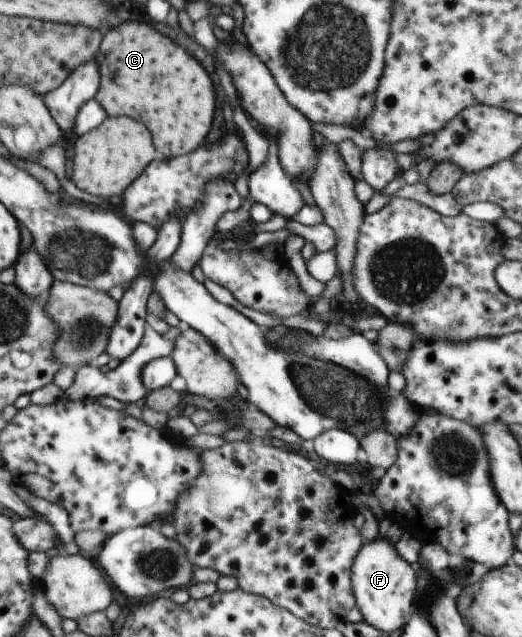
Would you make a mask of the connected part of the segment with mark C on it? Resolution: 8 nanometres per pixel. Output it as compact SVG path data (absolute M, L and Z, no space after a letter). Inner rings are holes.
M130 20L124 21L104 34L100 51L95 59L98 61L102 75L96 99L102 103L109 117L128 115L132 119L140 119L146 127L152 129L152 135L156 139L156 149L164 153L159 156L172 159L172 157L188 155L204 143L216 115L216 91L208 71L186 49L176 45L170 37L162 35L154 25L152 27L138 20Z

